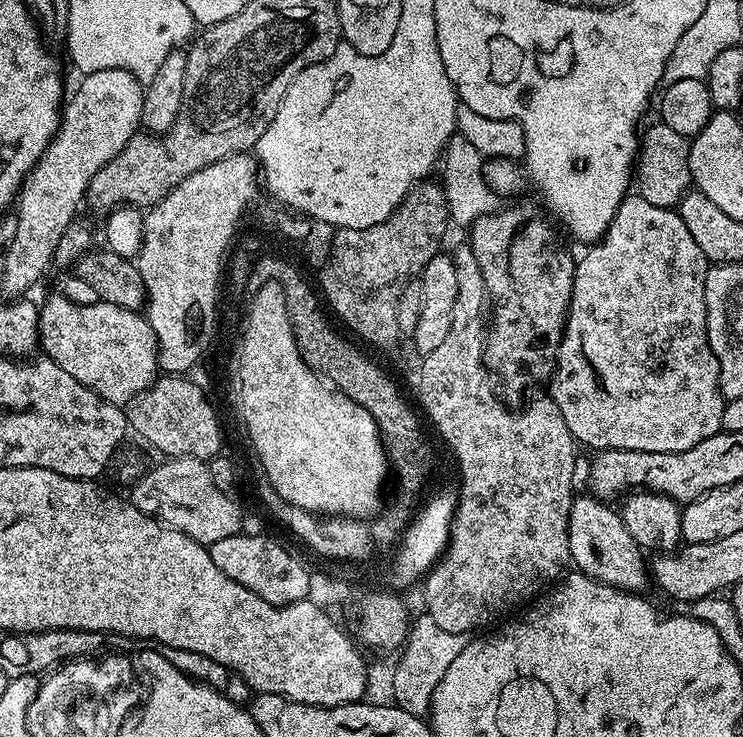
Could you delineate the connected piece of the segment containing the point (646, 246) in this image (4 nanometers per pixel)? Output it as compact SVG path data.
M629 194L621 202L603 236L589 248L592 249L576 261L568 321L564 323L564 337L556 355L556 370L550 377L552 401L556 403L558 410L562 410L562 418L566 418L570 434L577 445L584 447L585 444L591 450L621 448L639 452L681 452L690 450L690 446L698 446L698 442L721 431L722 410L726 403L720 392L718 358L714 358L706 330L706 274L710 262L706 254L702 254L702 246L694 242L694 234L686 230L686 222L682 222L676 208L654 206L654 202L646 202L646 198L639 194Z

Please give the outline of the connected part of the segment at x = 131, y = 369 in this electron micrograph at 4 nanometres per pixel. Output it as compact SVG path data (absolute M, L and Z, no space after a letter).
M56 294L49 298L40 309L40 343L44 348L43 355L62 366L70 378L78 378L82 386L94 390L106 402L127 406L136 397L141 396L149 386L157 380L161 371L158 358L158 342L154 330L150 326L147 315L140 312L131 312L122 306L108 304L105 300L98 301L94 306L78 306L70 302L63 294Z

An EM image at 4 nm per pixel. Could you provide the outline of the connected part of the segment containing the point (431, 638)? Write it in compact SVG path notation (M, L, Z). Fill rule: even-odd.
M427 612L411 623L408 639L405 640L401 651L400 663L392 674L392 696L395 707L405 710L408 714L425 717L431 709L432 694L442 680L446 669L469 642L465 633L455 633L442 629L442 626L431 618Z

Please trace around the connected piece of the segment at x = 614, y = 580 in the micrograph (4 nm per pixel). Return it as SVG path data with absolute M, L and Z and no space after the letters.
M577 495L570 506L568 555L571 563L584 575L594 578L598 582L621 588L623 592L643 593L645 591L643 588L650 584L650 568L646 560L644 564L645 553L636 545L634 538L630 538L630 530L626 530L617 509L611 503L605 502L595 495L587 495Z

